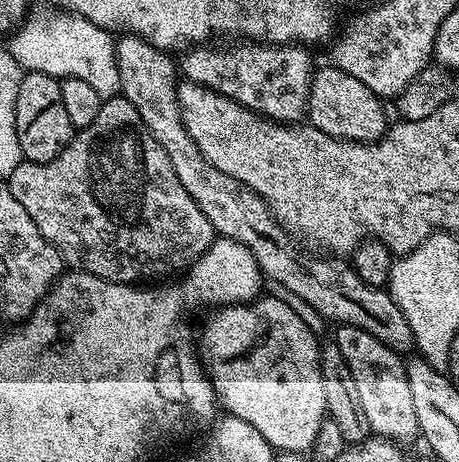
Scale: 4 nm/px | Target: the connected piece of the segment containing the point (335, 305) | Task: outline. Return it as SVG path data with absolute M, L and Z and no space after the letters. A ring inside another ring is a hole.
M120 35L115 41L119 92L122 99L135 107L152 138L162 146L165 154L169 154L169 162L177 178L181 178L181 186L189 190L193 202L197 202L205 218L209 218L216 233L224 240L244 244L266 279L268 276L276 280L285 291L292 292L317 315L332 320L332 325L348 324L365 330L400 354L412 351L415 339L411 327L390 291L367 285L351 266L346 263L343 265L338 259L308 254L296 243L291 233L279 225L259 196L250 192L241 182L229 178L229 174L217 170L217 166L210 164L199 153L199 147L193 138L189 138L179 113L177 68L167 56L170 55L164 49L155 48L139 36Z

